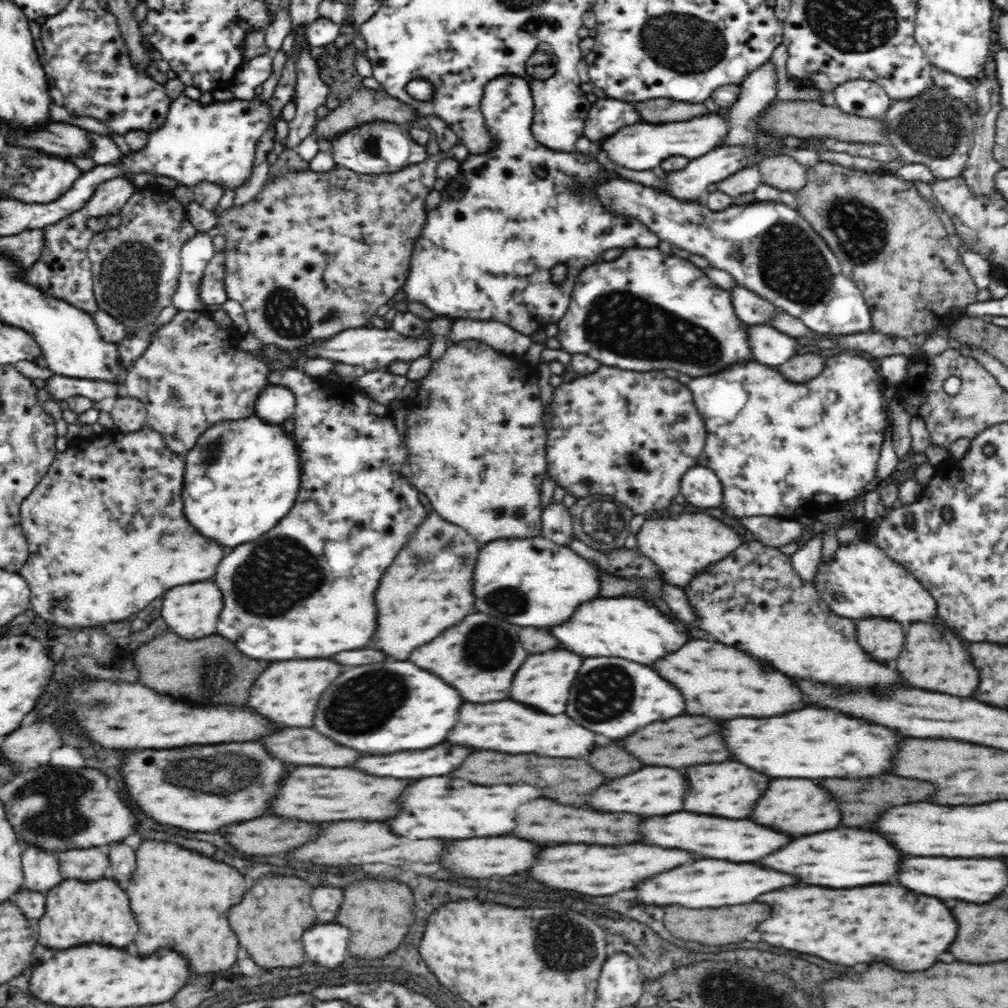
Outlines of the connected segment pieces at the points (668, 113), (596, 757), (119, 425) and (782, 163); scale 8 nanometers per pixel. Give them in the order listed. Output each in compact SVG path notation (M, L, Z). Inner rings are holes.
M670 99L638 101L634 107L646 122L654 122L654 124L668 124L670 120L690 120L690 116L708 116L709 112L704 103L680 104Z
M606 744L606 748L598 748L598 752L590 754L590 762L596 770L608 776L624 776L626 772L634 772L634 768L644 768L644 764L638 764L630 752L622 752L618 744Z
M117 397L109 413L114 420L115 429L125 433L140 430L146 423L146 407L134 397Z
M776 156L766 158L759 164L762 183L768 184L781 191L791 192L806 185L806 170L801 162L792 157Z

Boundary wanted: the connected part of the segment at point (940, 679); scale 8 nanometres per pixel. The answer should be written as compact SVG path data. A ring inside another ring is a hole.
M918 622L906 634L906 644L896 660L900 674L916 688L926 688L930 692L948 692L952 696L972 696L978 688L978 670L970 664L970 652L966 652L964 642L952 628Z

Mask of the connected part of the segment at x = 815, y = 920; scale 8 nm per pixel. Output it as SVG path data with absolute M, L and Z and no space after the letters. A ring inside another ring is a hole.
M808 886L762 894L758 900L772 906L772 918L758 926L764 942L804 954L814 954L844 966L856 966L860 962L884 962L904 972L924 972L930 968L930 964L940 962L940 956L950 950L950 940L954 940L954 916L950 916L950 908L938 898L916 896L916 892L906 892L906 888L900 890L900 886L864 886L850 890Z

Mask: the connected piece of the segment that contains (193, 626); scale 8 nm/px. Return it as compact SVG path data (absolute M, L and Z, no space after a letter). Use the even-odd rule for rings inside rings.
M210 580L190 584L190 586L176 586L172 588L164 598L162 616L168 622L168 626L188 640L198 640L202 636L216 634L214 624L218 624L218 612L222 612L222 592L218 592L218 586Z

